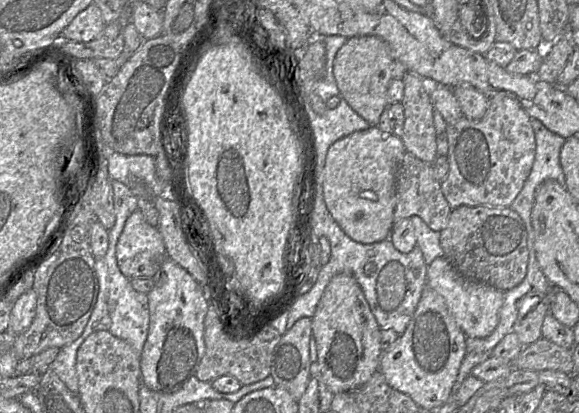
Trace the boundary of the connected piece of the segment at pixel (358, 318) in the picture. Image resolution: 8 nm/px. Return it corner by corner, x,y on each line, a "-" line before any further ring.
338,273
331,278
311,322
320,376
333,394
358,388
379,370
383,353
380,344
381,329
361,287
350,273

